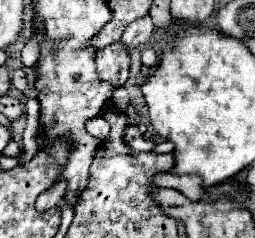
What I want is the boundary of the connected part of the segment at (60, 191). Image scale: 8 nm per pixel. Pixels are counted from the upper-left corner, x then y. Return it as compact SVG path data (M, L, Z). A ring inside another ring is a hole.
M57 180L53 184L53 188L49 188L47 192L43 192L37 198L37 210L47 210L47 208L53 208L55 204L59 204L63 194L65 194L65 190L67 190L67 180Z

